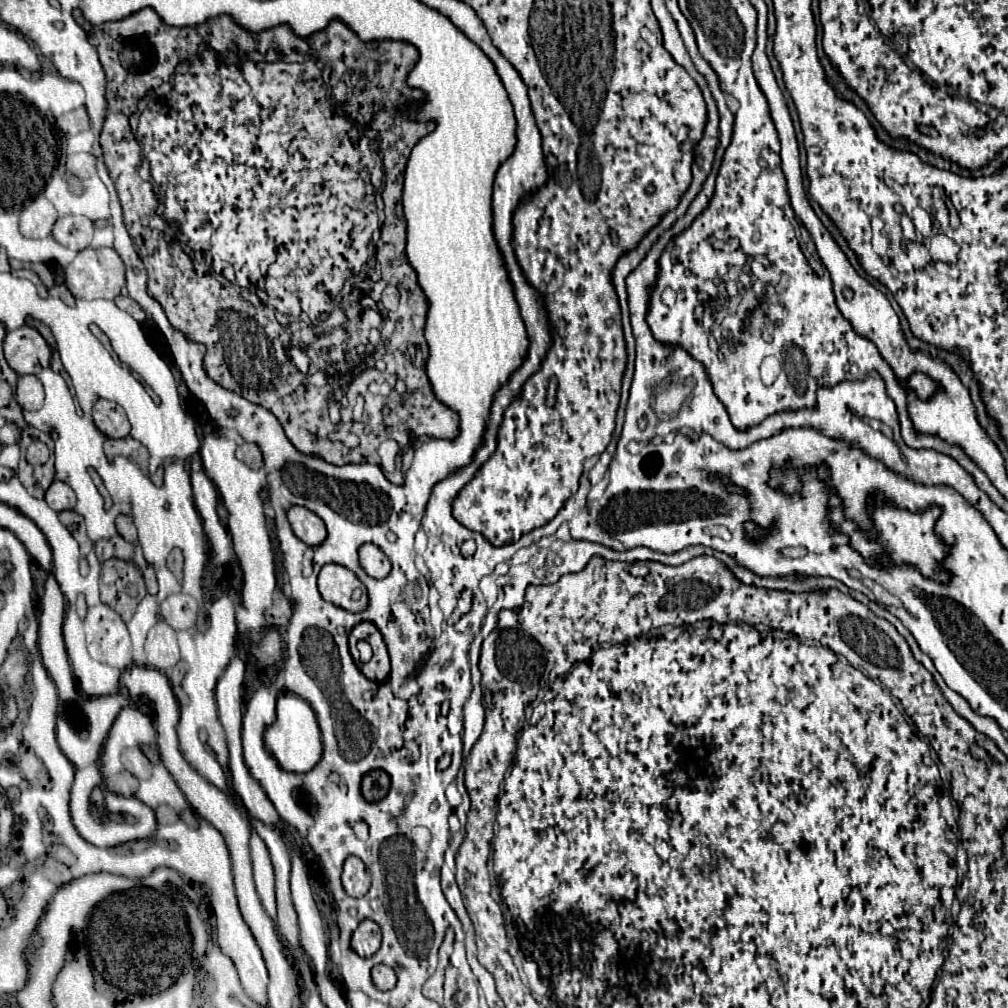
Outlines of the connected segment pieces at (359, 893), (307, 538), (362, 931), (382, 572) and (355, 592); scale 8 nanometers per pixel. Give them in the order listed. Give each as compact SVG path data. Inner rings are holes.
M347 857L341 879L347 895L351 897L363 897L371 885L371 875L359 857Z
M295 505L287 511L287 517L289 517L289 523L293 527L293 533L309 547L317 547L327 539L325 523L313 511Z
M371 919L361 921L357 931L353 933L351 947L361 957L371 957L381 947L381 929L379 929L379 925Z
M371 543L361 545L361 549L359 549L359 563L365 569L365 573L369 577L373 577L373 579L383 579L391 571L391 563L385 557L385 553L381 553L381 549L377 549Z
M325 565L319 571L317 589L321 597L349 613L361 613L367 609L367 589L357 575L341 565Z

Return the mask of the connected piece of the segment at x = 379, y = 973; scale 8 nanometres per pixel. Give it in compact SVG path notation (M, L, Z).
M375 965L371 969L371 977L373 977L375 987L381 991L389 991L397 985L397 975L389 965Z

